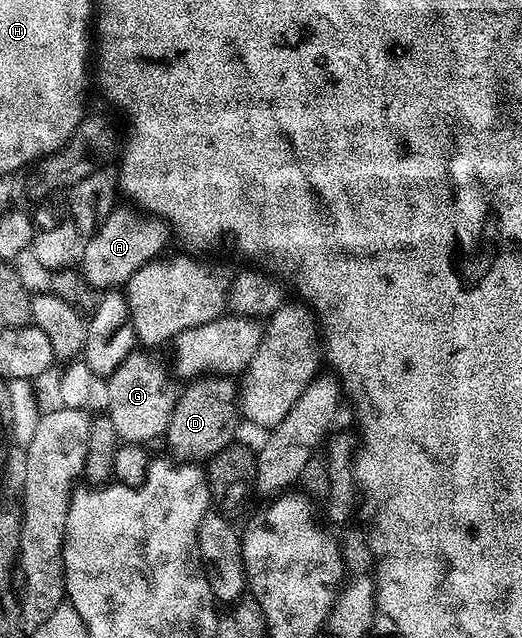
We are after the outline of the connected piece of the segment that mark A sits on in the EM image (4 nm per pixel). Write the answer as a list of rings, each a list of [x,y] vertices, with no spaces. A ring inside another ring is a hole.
[[[116,207],[114,212],[109,213],[83,245],[83,276],[98,290],[115,290],[126,285],[127,279],[137,274],[141,266],[164,255],[163,247],[167,244],[167,236],[169,237],[168,225],[158,218],[140,214],[134,207],[126,207]]]

